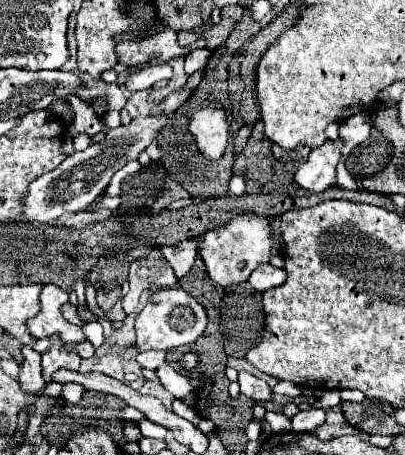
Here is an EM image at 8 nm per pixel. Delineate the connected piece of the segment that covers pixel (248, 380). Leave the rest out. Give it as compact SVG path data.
M240 371L238 373L238 383L240 383L240 393L250 397L252 401L262 401L262 403L270 401L272 391L270 391L266 381L262 381L262 379L246 373L246 371Z

